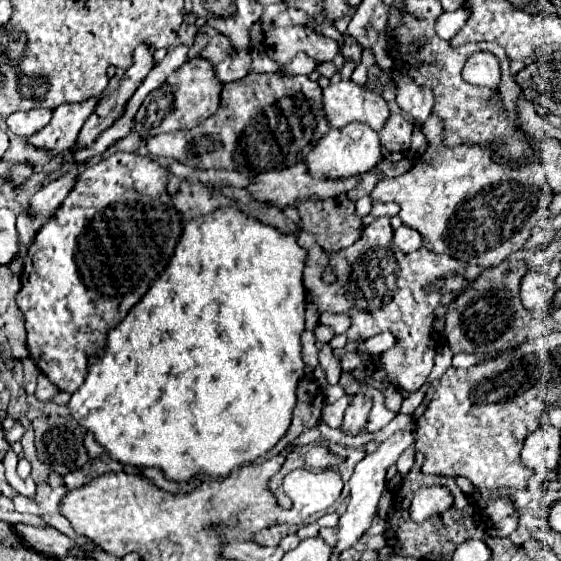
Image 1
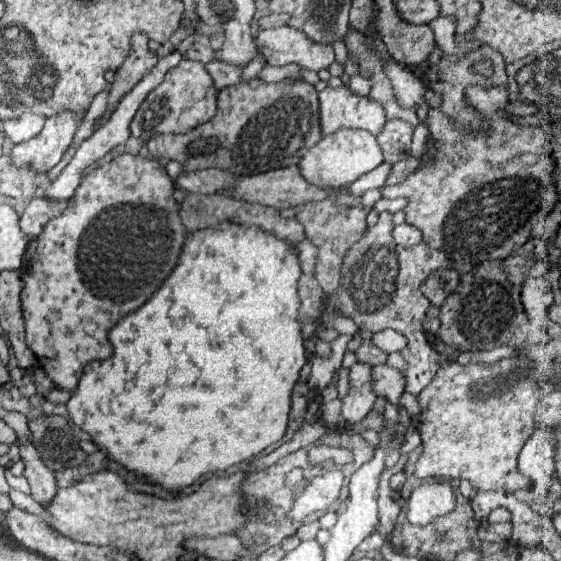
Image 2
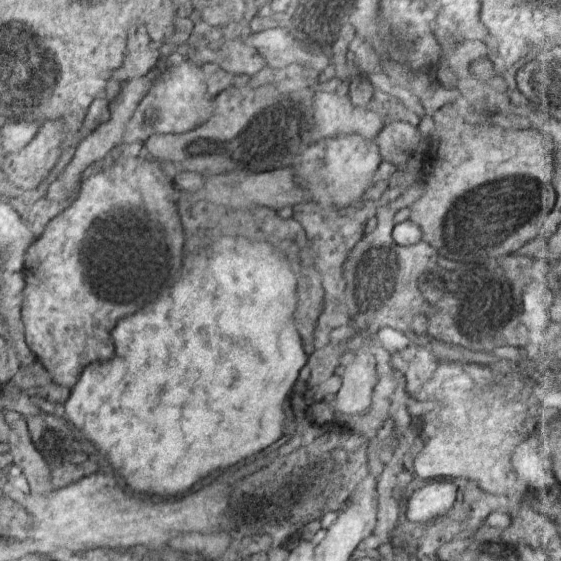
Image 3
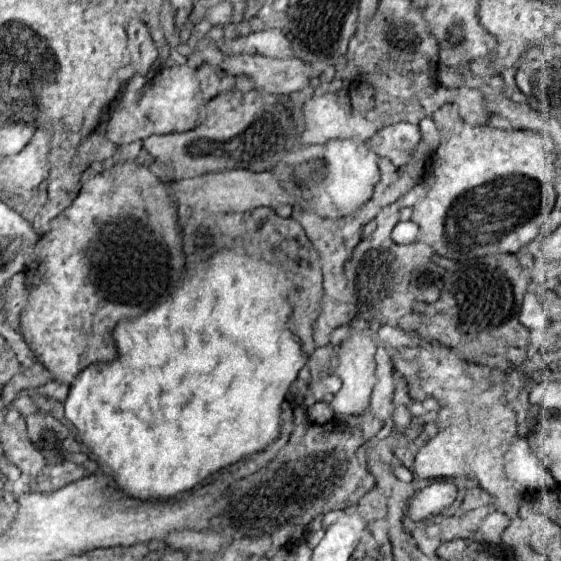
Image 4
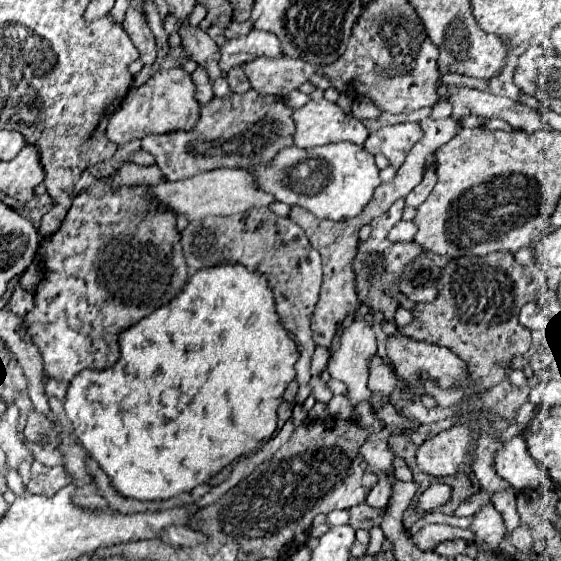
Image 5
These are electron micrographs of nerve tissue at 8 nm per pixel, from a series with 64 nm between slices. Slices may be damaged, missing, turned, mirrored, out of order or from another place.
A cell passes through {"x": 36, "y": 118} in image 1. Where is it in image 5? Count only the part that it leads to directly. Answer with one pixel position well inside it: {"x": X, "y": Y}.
{"x": 3, "y": 145}

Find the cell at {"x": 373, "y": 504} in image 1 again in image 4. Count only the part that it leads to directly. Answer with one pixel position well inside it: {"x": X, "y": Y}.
{"x": 329, "y": 560}

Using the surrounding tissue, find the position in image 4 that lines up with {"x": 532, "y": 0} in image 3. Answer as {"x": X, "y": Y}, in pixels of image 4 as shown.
{"x": 532, "y": 0}

